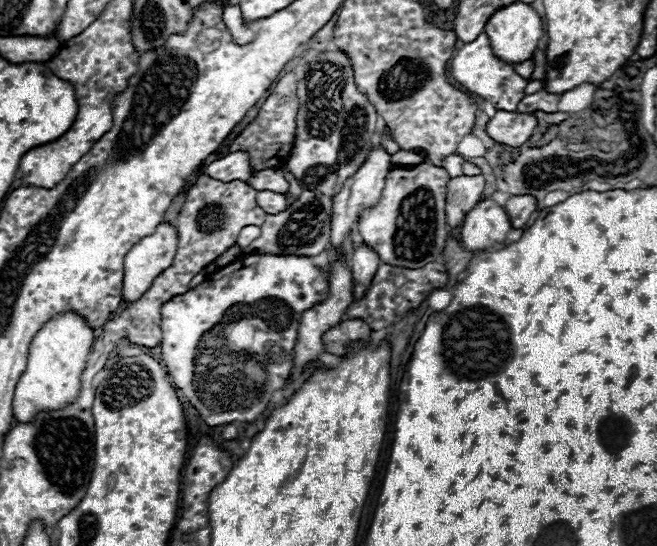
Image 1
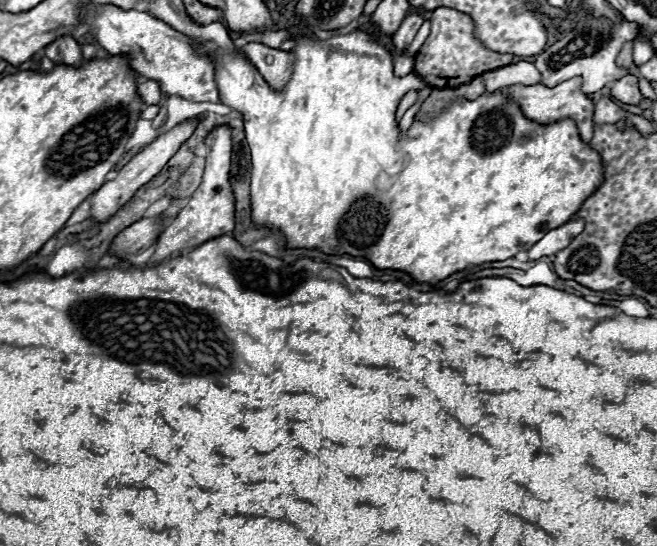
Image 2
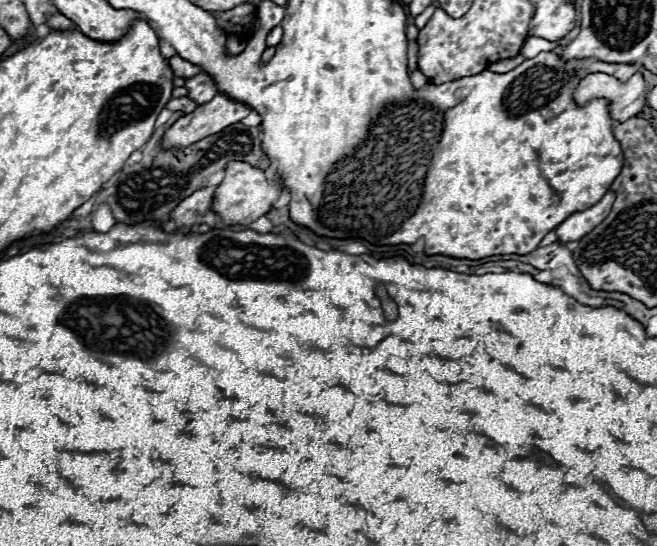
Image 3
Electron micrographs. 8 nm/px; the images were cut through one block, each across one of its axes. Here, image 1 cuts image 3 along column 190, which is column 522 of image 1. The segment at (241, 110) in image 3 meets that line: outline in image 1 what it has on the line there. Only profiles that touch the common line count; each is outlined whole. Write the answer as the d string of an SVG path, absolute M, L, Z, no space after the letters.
M498 110L496 116L490 118L490 122L486 126L486 132L494 140L500 140L502 144L512 144L516 148L532 136L536 126L538 126L538 120L530 112Z

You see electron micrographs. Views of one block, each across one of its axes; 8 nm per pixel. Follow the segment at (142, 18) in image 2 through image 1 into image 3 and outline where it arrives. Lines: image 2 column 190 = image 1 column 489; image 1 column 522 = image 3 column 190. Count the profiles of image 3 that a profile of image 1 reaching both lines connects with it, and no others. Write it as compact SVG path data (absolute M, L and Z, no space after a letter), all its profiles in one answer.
M200 72L194 78L186 78L186 88L190 90L188 96L192 100L196 100L198 104L206 104L218 94L218 86L216 86L214 78L208 78L206 72Z

